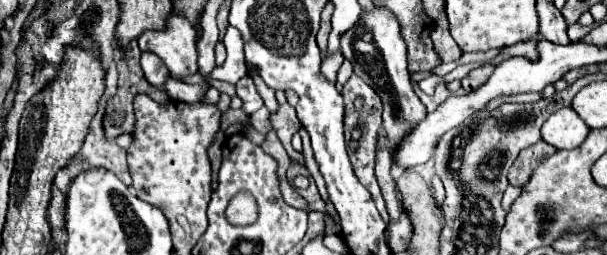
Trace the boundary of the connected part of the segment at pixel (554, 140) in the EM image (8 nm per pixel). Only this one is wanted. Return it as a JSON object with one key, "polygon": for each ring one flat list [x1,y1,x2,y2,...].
{"polygon":[[572,107,552,113,542,125,542,139,556,149,576,149,588,135,590,127,574,113]]}

